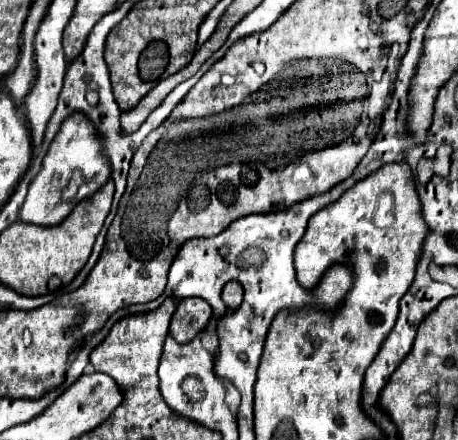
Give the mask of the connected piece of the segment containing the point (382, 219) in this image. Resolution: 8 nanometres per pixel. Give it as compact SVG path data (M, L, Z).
M388 192L380 194L376 212L374 212L374 224L378 228L386 228L394 222L394 210L392 210L392 196Z

